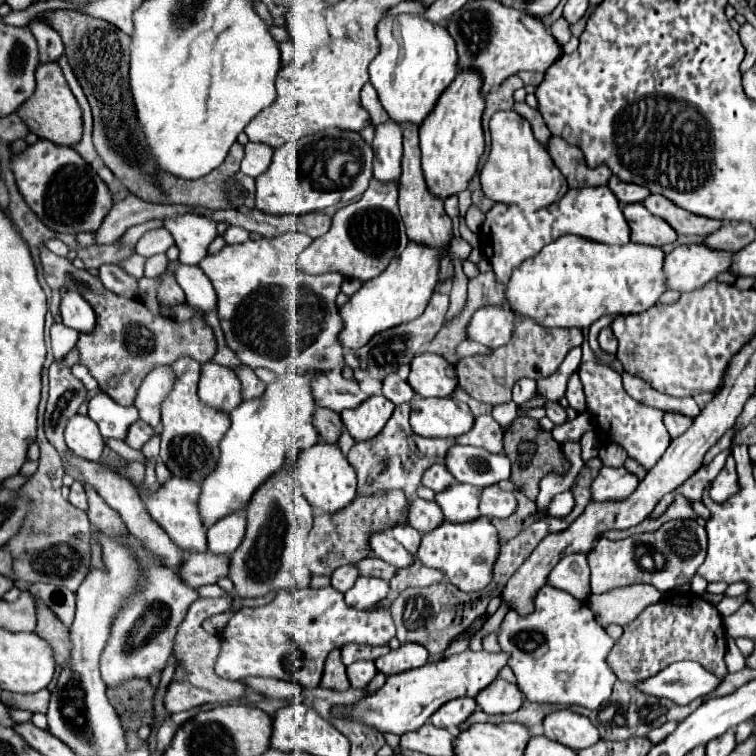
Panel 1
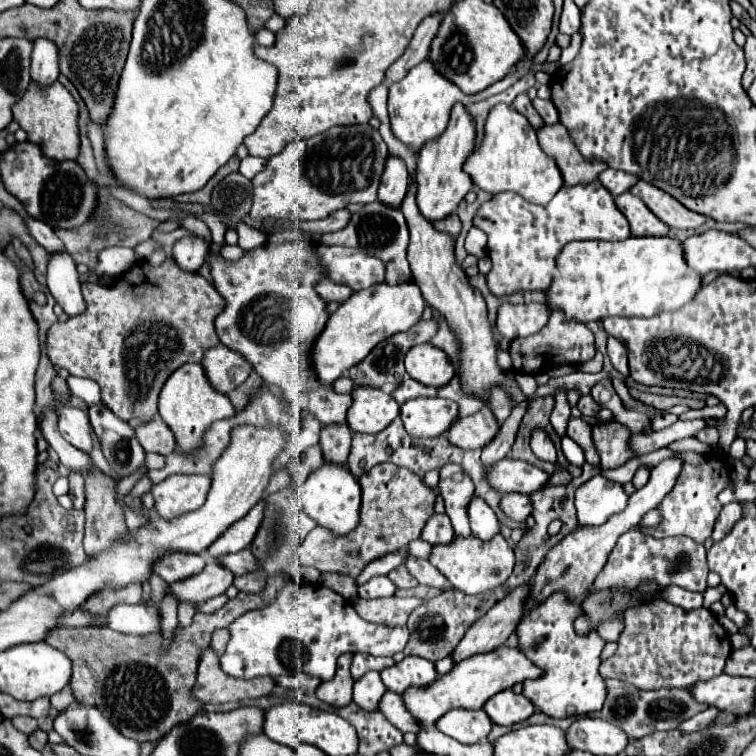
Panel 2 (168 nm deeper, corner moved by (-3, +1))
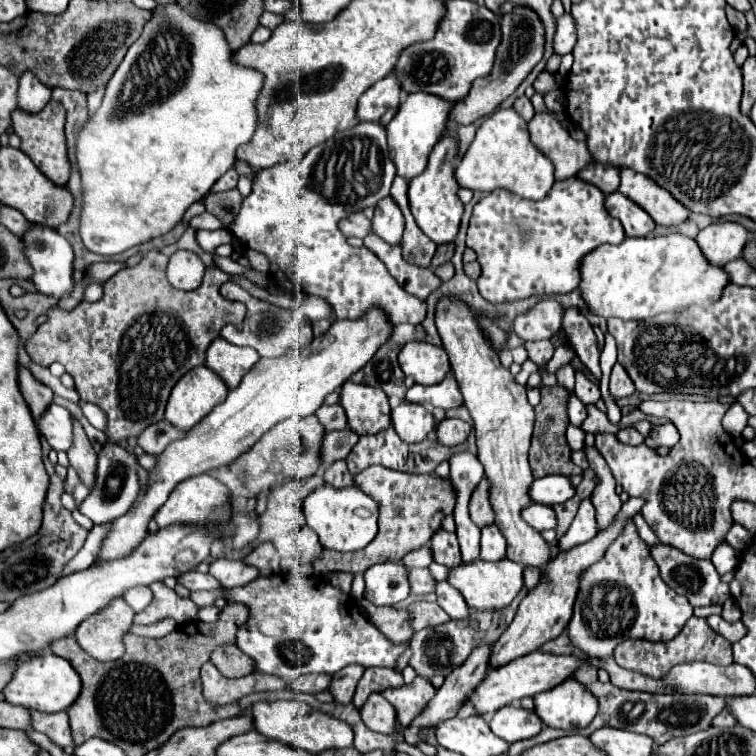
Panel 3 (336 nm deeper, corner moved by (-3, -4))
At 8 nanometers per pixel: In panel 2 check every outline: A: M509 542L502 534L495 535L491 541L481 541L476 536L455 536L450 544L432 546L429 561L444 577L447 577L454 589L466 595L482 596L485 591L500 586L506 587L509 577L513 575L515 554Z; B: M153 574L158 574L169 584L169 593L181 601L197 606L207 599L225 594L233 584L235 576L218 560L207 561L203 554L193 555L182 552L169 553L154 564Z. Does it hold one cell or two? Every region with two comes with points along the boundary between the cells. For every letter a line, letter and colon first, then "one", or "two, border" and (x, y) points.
A: one
B: two, border (207, 561), (201, 571), (169, 585)

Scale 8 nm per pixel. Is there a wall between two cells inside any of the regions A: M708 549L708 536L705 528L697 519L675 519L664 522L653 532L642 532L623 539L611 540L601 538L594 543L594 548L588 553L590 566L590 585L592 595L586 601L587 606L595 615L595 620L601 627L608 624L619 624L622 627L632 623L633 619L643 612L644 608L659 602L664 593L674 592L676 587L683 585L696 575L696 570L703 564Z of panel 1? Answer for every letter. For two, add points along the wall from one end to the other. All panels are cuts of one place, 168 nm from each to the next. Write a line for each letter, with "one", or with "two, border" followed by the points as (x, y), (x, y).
A: two, border (592, 593), (601, 593), (637, 582), (648, 583), (663, 593)

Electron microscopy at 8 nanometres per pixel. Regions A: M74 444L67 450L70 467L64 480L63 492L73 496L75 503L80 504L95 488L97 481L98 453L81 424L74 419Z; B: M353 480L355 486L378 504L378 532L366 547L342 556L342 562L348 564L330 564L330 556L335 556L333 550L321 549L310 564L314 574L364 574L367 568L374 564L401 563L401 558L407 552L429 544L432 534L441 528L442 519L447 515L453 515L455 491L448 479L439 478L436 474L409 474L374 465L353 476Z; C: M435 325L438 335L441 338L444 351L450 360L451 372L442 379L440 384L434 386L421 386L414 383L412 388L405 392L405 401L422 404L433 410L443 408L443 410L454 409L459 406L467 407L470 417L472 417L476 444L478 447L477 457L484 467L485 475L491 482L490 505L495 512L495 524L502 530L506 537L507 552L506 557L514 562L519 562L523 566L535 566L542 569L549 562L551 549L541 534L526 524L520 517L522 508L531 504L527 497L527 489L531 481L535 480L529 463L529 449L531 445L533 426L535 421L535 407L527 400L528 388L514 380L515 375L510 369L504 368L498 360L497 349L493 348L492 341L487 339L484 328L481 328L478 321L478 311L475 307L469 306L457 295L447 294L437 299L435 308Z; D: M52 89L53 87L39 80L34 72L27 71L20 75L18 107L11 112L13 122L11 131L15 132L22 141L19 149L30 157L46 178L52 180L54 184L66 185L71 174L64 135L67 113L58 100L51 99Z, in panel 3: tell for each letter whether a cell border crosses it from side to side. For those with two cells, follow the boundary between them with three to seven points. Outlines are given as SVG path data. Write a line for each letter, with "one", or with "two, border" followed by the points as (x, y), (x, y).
A: two, border (70, 467), (77, 473), (79, 479), (89, 490)
B: one
C: two, border (451, 370), (462, 396), (463, 404)
D: two, border (50, 98), (44, 107), (35, 112), (18, 107)

